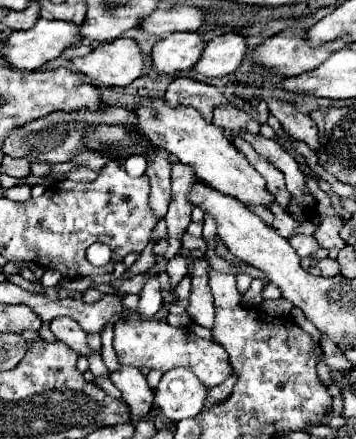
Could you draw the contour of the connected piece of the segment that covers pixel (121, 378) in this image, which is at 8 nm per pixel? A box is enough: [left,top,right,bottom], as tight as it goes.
[110,365,154,419]

